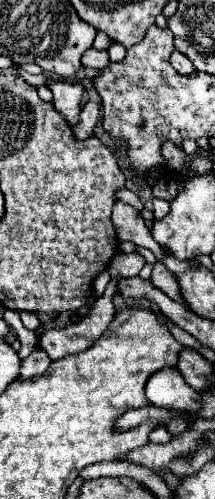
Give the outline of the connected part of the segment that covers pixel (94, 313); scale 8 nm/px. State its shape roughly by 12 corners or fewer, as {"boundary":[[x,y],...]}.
{"boundary":[[104,291],[81,323],[39,337],[53,361],[85,351],[115,317]]}

